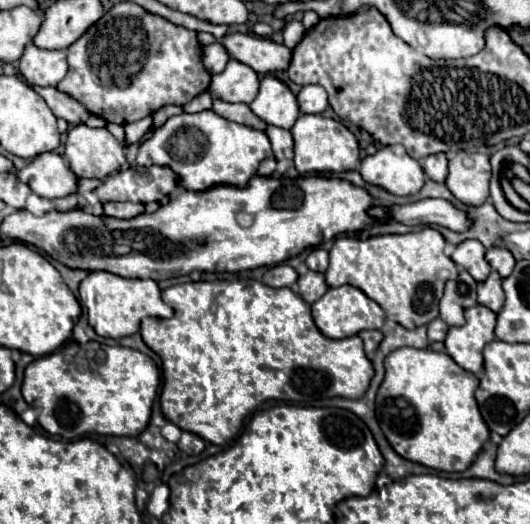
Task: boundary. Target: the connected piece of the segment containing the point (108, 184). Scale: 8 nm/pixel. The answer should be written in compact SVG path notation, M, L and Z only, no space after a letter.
M136 167L108 175L98 187L96 195L102 203L134 201L152 203L170 195L178 187L178 177L166 167Z

